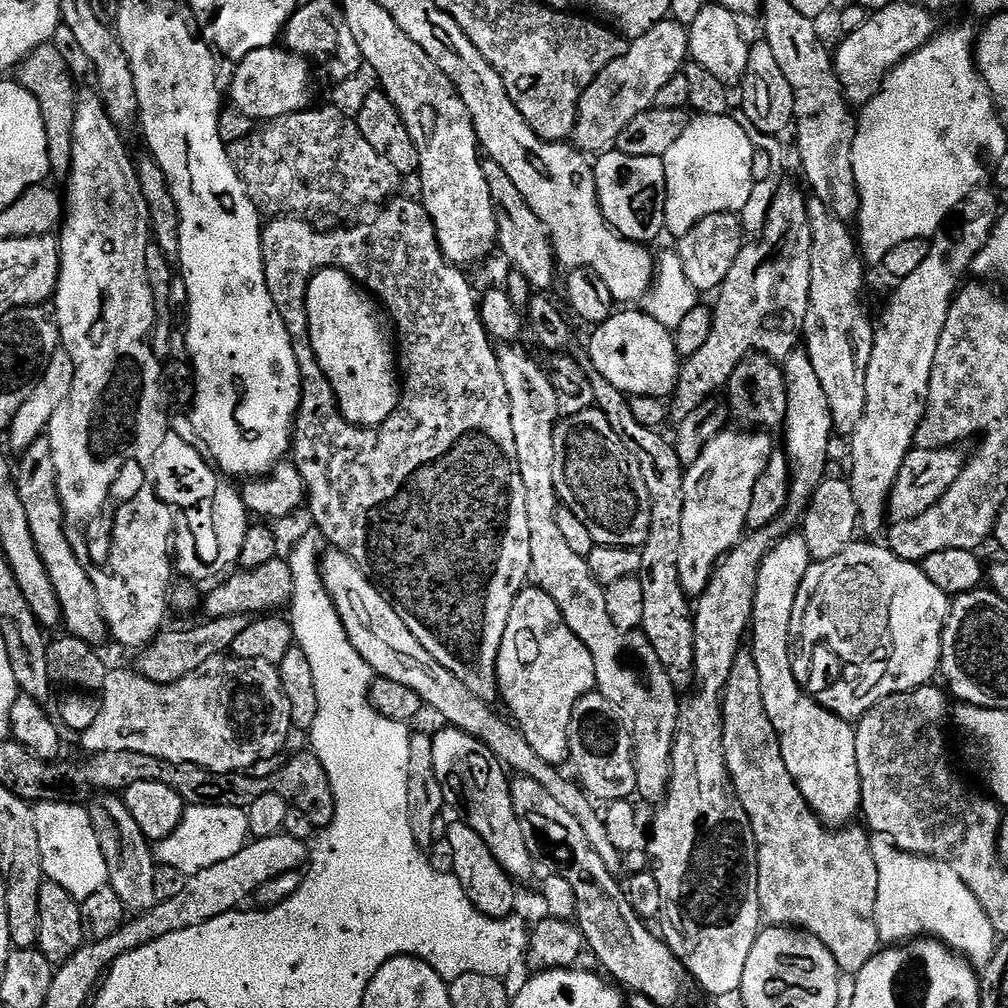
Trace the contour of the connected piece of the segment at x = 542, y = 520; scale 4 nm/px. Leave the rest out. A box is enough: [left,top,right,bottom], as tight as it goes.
[497,344,681,801]

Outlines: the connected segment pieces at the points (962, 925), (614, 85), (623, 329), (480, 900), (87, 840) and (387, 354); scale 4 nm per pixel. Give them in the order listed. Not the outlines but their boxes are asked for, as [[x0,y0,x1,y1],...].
[[870,832,998,965],[574,18,690,154],[587,311,682,398],[446,822,517,922],[34,800,108,901],[306,268,402,428]]

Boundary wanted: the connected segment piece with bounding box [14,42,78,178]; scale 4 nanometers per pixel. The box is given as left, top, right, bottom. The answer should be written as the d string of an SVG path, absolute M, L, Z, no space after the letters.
M49 42L38 46L14 69L14 79L27 92L34 94L42 110L42 122L46 126L46 146L48 147L48 167L51 175L67 177L72 170L74 154L74 124L76 122L77 81L74 79L62 54L58 54L55 44Z

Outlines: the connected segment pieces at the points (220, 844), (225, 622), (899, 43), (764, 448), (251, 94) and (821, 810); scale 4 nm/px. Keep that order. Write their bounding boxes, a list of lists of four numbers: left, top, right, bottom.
[[154,804,248,877],[138,616,246,684],[834,2,937,106],[678,430,774,598],[230,46,313,122],[750,534,862,826]]

